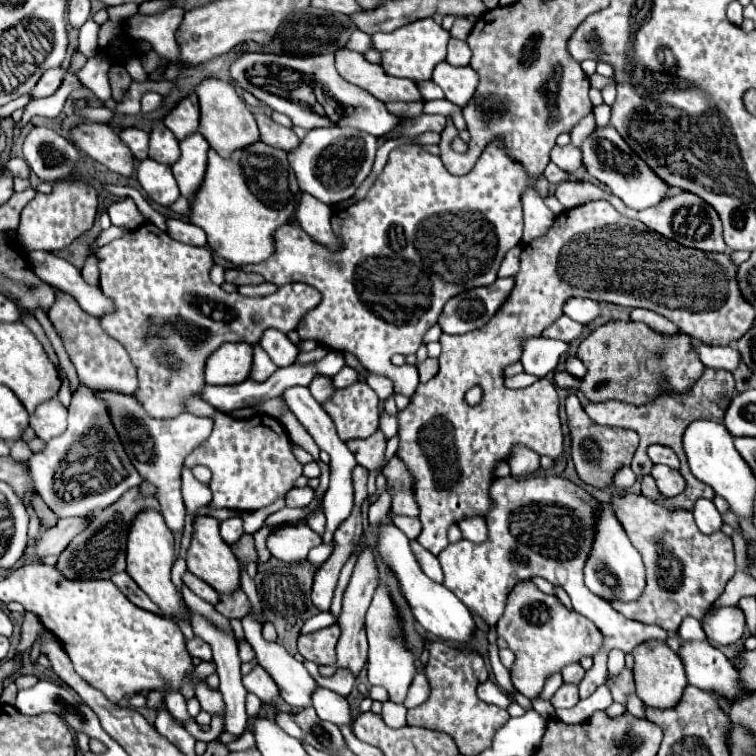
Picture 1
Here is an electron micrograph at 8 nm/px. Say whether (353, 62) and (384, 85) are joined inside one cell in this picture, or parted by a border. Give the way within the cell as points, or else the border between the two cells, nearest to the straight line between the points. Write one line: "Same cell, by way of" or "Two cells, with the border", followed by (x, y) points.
Same cell, by way of (370, 77)

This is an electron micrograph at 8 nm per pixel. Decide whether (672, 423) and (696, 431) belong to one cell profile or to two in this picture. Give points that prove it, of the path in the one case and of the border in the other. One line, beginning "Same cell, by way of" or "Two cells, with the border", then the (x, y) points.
Two cells, with the border (691, 471), (691, 469), (688, 469), (687, 457), (684, 457), (682, 443), (684, 427), (687, 427), (688, 423), (694, 422), (696, 419), (722, 422)

